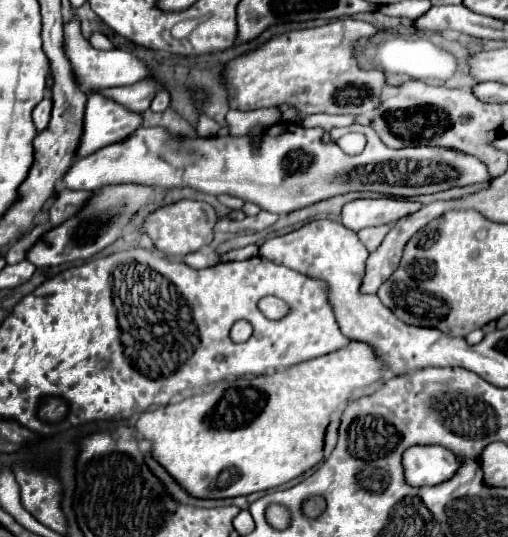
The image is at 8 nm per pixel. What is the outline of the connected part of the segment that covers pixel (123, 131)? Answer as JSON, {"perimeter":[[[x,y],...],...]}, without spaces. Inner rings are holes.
{"perimeter":[[[102,94],[90,96],[85,107],[84,138],[76,151],[77,157],[86,158],[80,158],[70,166],[66,174],[68,178],[62,178],[62,186],[68,190],[90,192],[114,184],[144,184],[166,190],[192,188],[214,196],[230,194],[244,202],[254,202],[272,214],[288,214],[346,192],[378,192],[396,198],[410,198],[434,194],[452,186],[490,182],[486,166],[470,154],[430,146],[392,150],[376,138],[376,132],[370,126],[362,124],[330,130],[334,140],[348,132],[362,132],[368,142],[364,152],[358,156],[344,154],[336,144],[322,144],[322,128],[302,128],[296,122],[278,122],[266,128],[258,140],[254,134],[200,138],[213,137],[220,129],[214,119],[203,113],[196,127],[199,136],[178,136],[162,126],[140,126],[142,112],[132,112]]]}

